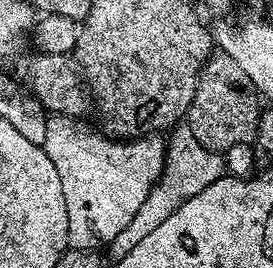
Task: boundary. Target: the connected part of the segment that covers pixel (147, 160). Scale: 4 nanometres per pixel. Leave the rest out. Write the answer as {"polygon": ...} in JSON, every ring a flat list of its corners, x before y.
{"polygon":[[47,116,47,135,43,148,47,159,55,163,55,171,59,171,59,183,63,183,63,203,67,203,70,246,97,251,110,245,115,235,119,235,119,231,123,231,123,227,127,227,127,223,135,219,135,211,143,207,143,201,147,199,159,179,161,168,165,166,166,142,157,135,124,141,106,137,100,132,80,133,73,125,76,124,72,117]]}

